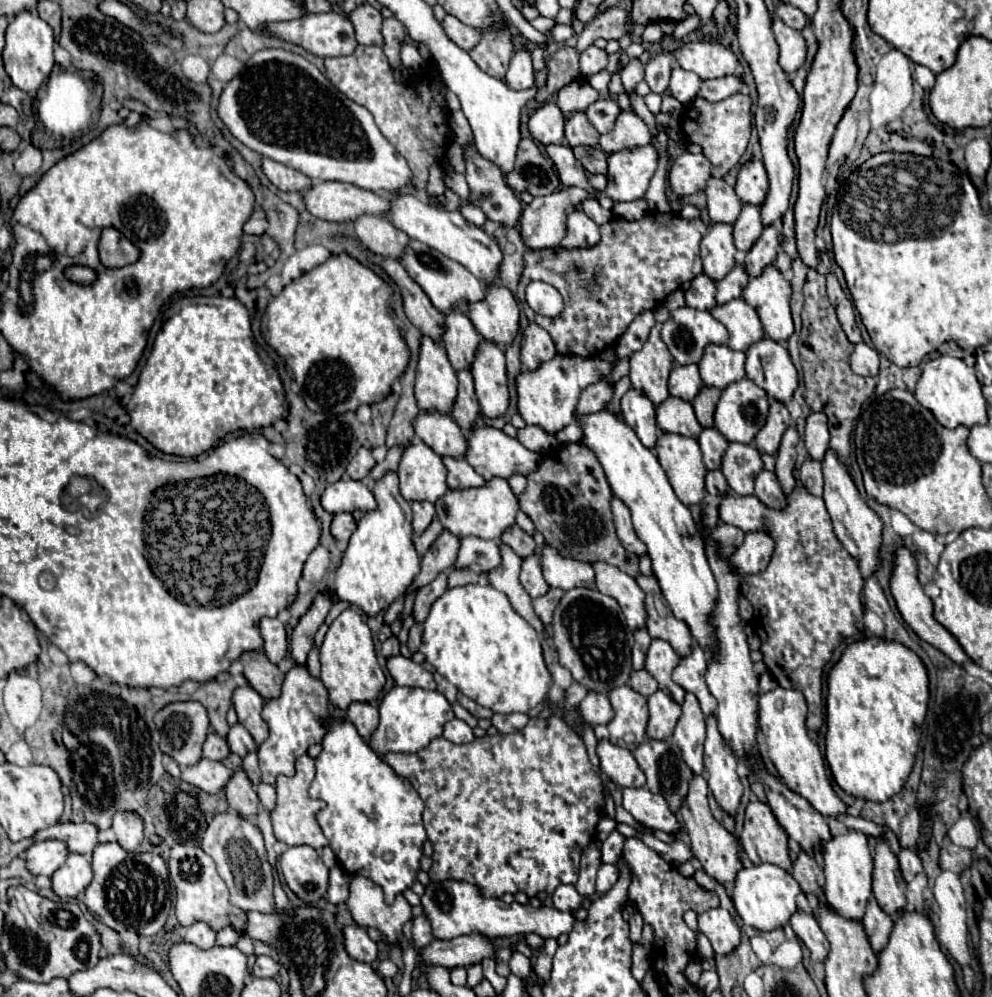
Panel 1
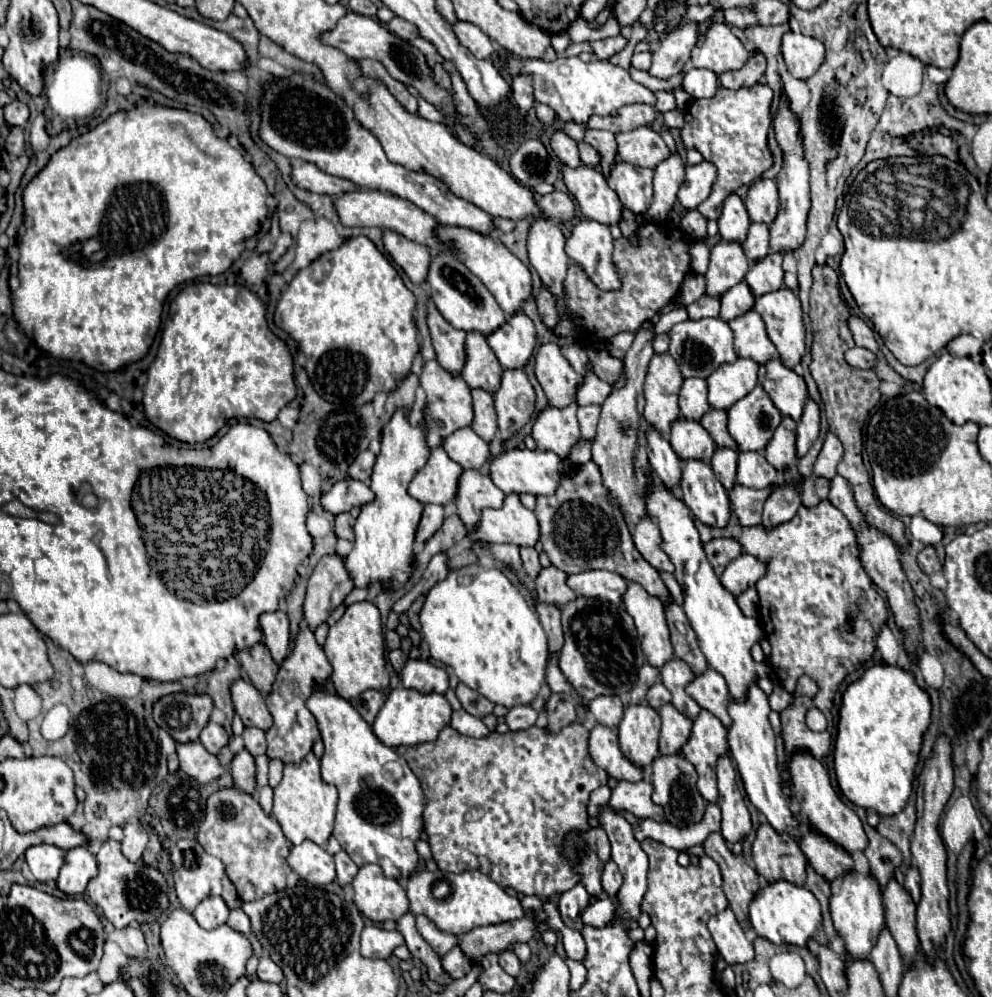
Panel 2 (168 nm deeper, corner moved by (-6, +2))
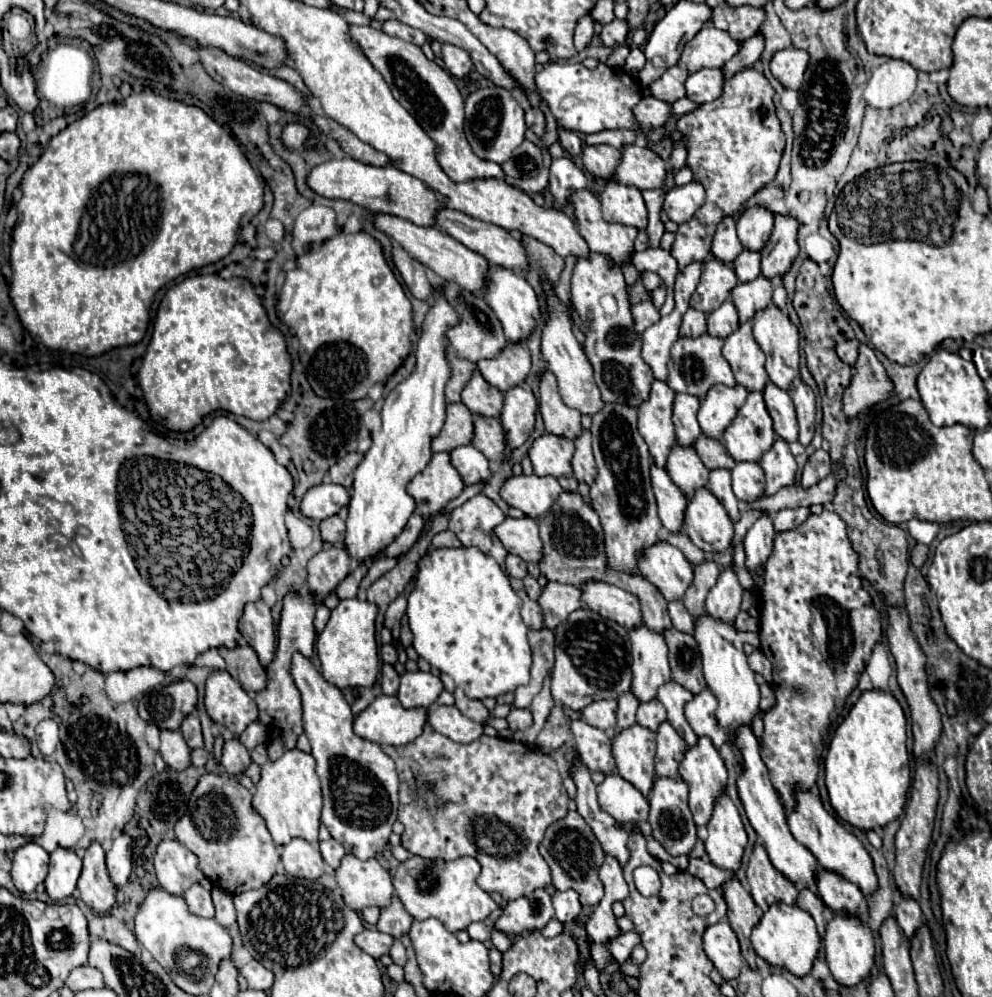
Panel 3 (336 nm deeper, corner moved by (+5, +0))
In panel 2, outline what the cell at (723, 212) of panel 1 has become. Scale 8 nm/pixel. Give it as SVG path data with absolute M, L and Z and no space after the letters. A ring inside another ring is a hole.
M730 193L724 199L722 215L718 219L722 239L724 241L744 241L748 233L748 225L750 225L750 217L748 217L748 211L744 209L744 201L736 193Z

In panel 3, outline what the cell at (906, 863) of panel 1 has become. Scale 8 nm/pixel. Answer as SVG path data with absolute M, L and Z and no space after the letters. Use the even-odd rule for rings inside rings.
M901 895L901 903L895 905L895 921L903 929L905 937L913 939L913 935L917 933L917 927L921 927L923 923L923 911L919 903Z

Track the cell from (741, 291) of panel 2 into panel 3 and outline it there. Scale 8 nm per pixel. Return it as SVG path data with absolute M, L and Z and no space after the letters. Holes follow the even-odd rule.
M725 301L719 309L715 309L713 313L707 315L707 333L709 335L717 335L717 337L725 339L725 335L731 335L733 331L737 331L737 327L739 327L737 309L731 301Z

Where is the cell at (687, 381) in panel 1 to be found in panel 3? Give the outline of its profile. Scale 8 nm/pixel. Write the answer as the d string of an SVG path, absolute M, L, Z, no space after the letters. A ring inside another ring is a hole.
M677 393L673 403L673 423L675 423L675 435L677 443L683 447L693 447L695 441L701 437L701 427L697 423L697 411L699 411L699 399L687 393Z

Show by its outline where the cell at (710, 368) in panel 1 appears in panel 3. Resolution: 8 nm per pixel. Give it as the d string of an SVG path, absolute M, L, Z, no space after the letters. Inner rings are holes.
M715 385L713 389L709 389L697 415L703 435L711 439L721 439L725 429L729 427L729 423L733 423L737 411L745 403L745 397L747 389L743 385Z

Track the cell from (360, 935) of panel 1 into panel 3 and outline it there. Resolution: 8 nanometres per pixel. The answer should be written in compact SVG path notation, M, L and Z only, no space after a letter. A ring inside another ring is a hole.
M365 929L363 933L359 933L355 937L355 943L365 951L369 953L373 959L379 959L381 955L389 953L391 945L393 945L393 937L387 935L387 933L381 933L377 929Z

